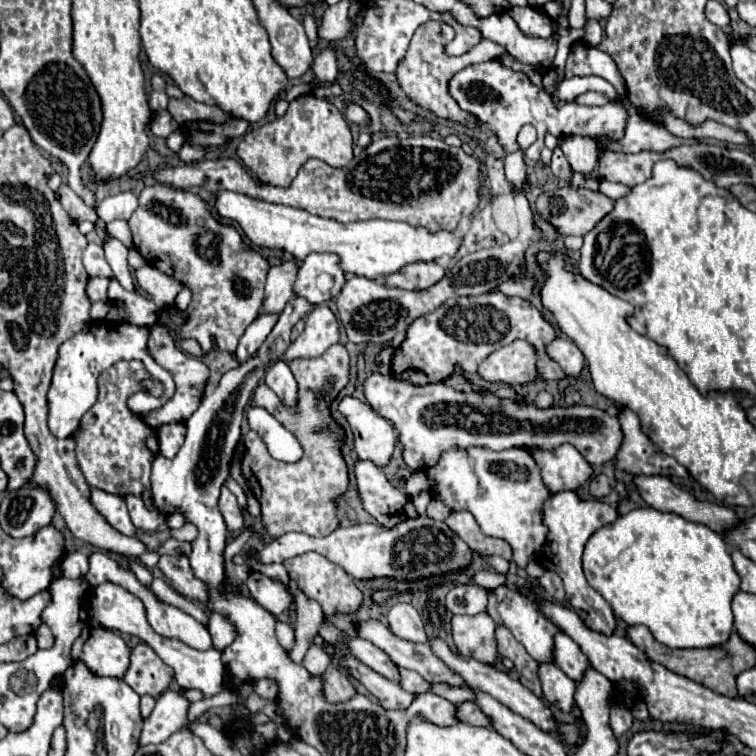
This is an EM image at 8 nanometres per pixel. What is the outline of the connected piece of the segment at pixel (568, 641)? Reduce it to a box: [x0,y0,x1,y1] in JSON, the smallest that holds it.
[554,632,590,682]

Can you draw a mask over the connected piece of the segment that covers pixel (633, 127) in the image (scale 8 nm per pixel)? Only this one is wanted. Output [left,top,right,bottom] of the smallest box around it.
[598,116,696,152]

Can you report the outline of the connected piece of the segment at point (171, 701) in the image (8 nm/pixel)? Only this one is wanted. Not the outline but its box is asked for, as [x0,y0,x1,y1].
[140,690,190,746]

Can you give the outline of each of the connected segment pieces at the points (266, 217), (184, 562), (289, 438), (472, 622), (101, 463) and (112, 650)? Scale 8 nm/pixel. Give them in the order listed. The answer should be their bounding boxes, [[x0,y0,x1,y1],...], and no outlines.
[[216,192,462,278],[158,554,210,604],[246,406,302,462],[452,612,498,664],[76,360,162,496],[70,626,130,678]]

